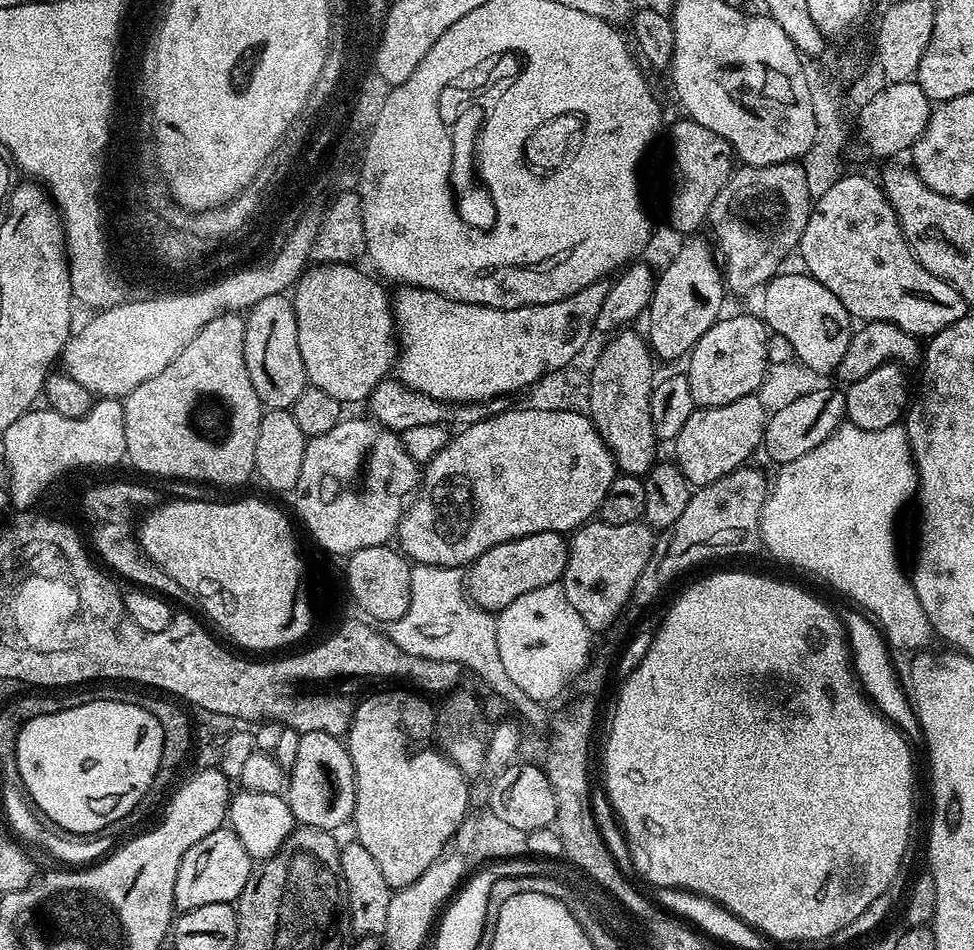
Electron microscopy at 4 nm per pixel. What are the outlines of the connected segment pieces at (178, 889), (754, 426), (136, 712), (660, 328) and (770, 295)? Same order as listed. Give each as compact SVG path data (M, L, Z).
M225 826L214 830L214 834L206 834L206 838L194 842L194 846L182 854L182 862L178 862L178 876L174 878L176 908L180 912L189 912L198 906L232 904L242 894L253 867L251 854L231 827Z
M756 394L746 398L738 398L735 402L726 402L726 406L710 406L709 408L695 408L686 418L682 430L678 430L674 441L676 456L674 463L682 470L682 474L693 489L705 488L708 484L718 482L718 478L728 476L735 468L741 468L749 463L752 454L764 443L764 426L766 411Z
M94 701L86 702L84 705L74 706L73 709L62 710L58 713L42 714L41 717L32 718L22 726L17 738L17 766L18 772L25 783L29 798L37 804L38 809L57 823L66 831L77 832L78 835L88 835L91 832L102 830L112 822L117 822L124 815L130 814L135 807L140 805L140 800L152 784L157 783L156 771L162 768L164 755L162 754L162 726L158 726L158 718L150 714L150 710L142 710L142 706L127 704L124 701Z
M689 237L675 254L672 262L659 269L652 286L652 300L646 309L648 332L646 339L649 349L657 361L683 361L693 346L721 319L720 307L726 297L726 285L717 257L711 245L700 239Z
M781 271L763 285L764 301L759 309L762 319L775 335L788 339L792 355L799 363L821 378L831 377L846 354L846 346L850 346L853 317L848 315L846 306L842 306L842 302L838 302L838 298L834 298L834 294L830 294L830 290L826 290L826 286L807 271L788 271Z

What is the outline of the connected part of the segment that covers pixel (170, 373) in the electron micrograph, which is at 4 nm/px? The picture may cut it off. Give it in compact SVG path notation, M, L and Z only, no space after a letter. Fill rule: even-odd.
M226 312L223 316L215 316L198 334L194 334L194 342L166 366L154 378L146 378L142 386L138 386L127 396L123 397L124 405L124 429L126 430L126 460L132 463L140 472L148 476L165 476L168 480L201 480L204 484L217 484L220 488L236 488L244 484L248 479L253 479L256 471L254 462L254 450L258 446L258 426L262 415L262 405L258 394L254 390L254 382L250 382L250 374L246 370L246 358L244 357L244 321L243 315Z

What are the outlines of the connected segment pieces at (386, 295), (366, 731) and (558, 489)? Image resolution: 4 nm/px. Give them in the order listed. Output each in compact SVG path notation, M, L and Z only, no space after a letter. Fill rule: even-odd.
M329 264L312 266L296 283L290 299L298 322L298 350L306 366L308 383L330 394L342 406L367 401L368 395L393 371L398 355L396 322L392 318L390 292L379 279L371 280L360 266Z
M404 686L385 688L388 688L385 692L376 692L355 705L346 743L356 779L356 805L351 819L351 823L356 824L355 839L366 846L374 862L378 862L382 878L386 878L388 885L395 890L422 878L422 874L426 874L426 866L444 855L459 824L469 815L470 780L446 759L434 743L436 714L433 705L428 705L419 691Z
M508 406L504 412L461 427L457 432L423 469L418 491L396 527L399 551L413 565L463 569L502 542L539 532L571 534L599 513L602 498L606 498L606 490L610 490L610 482L618 474L606 442L602 442L592 425L592 417L583 412L520 410Z

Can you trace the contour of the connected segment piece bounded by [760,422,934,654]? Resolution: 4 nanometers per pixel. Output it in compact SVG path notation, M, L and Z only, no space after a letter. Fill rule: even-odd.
M845 422L822 442L822 446L814 446L810 454L802 454L802 458L794 458L794 462L779 465L780 472L770 484L768 501L764 503L764 509L760 515L760 538L763 547L768 547L768 552L772 556L777 556L780 560L785 560L788 564L793 564L796 568L805 568L808 572L813 572L816 576L821 576L832 588L837 588L844 596L849 596L853 605L859 606L873 621L882 629L884 639L889 649L901 648L907 654L915 653L917 650L924 650L928 644L934 640L934 633L930 622L926 618L926 610L922 610L922 602L918 602L918 594L912 589L912 582L906 568L900 565L900 552L896 549L896 519L900 516L900 511L904 508L904 503L908 499L915 497L918 492L918 481L916 479L916 463L912 460L912 451L908 441L908 429L899 423L886 426L877 432L859 429L858 426Z

